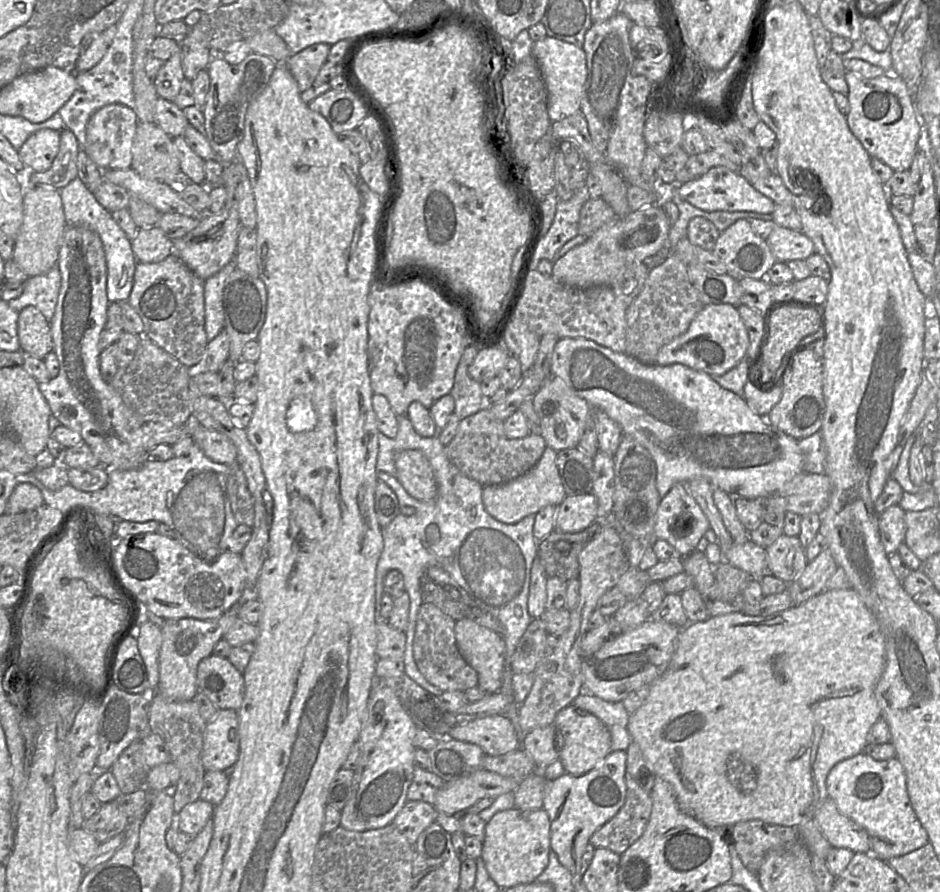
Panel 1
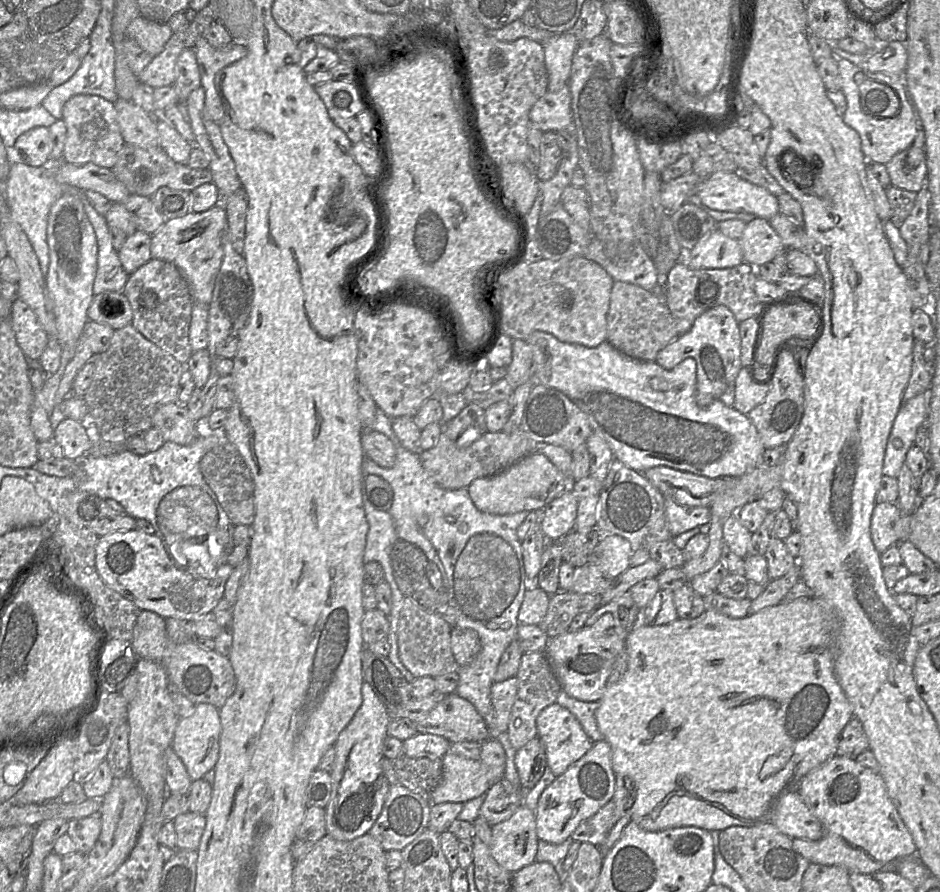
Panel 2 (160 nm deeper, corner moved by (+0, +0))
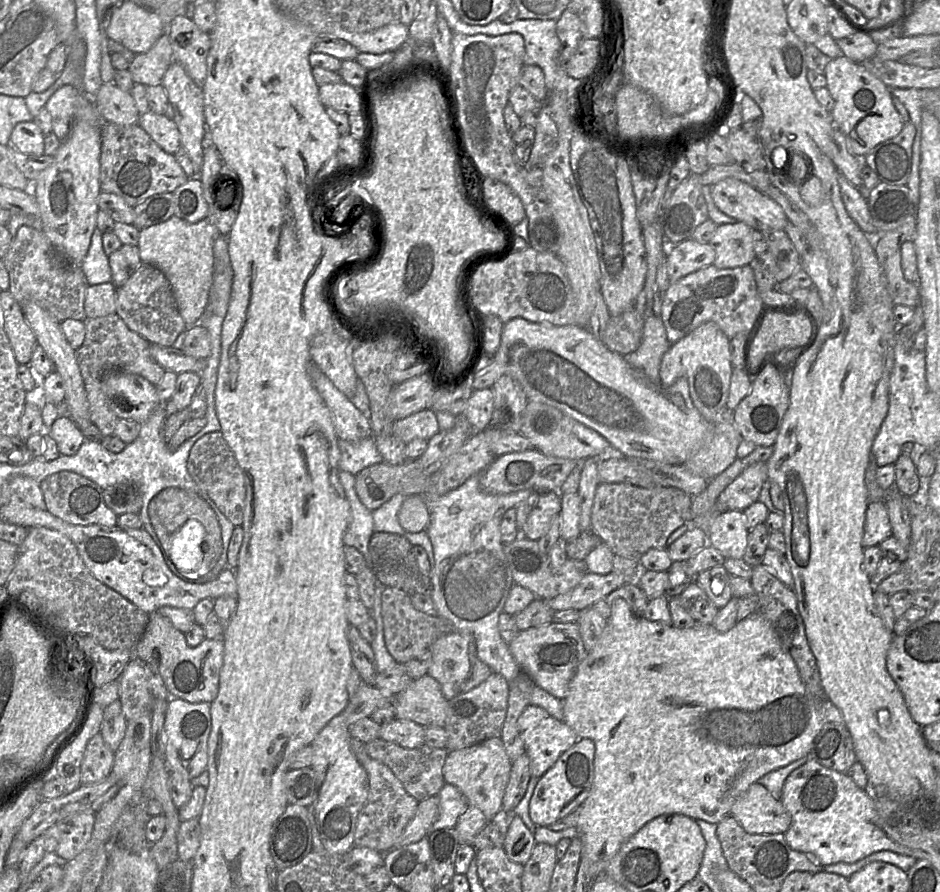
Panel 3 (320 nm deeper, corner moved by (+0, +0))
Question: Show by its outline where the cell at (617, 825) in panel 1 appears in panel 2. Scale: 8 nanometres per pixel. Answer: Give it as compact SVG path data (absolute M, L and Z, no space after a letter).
M611 799L594 815L583 820L571 835L571 839L601 846L614 824L615 802Z

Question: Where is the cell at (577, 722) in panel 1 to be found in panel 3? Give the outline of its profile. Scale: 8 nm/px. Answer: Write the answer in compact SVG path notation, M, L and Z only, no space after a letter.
M528 705L518 719L518 726L525 745L525 753L530 759L532 777L540 778L549 770L562 753L577 741L577 734L563 721L552 717L545 709Z

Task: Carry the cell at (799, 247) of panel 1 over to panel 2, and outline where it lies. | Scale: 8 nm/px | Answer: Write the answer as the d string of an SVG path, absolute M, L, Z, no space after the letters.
M762 218L748 222L738 241L744 263L753 267L772 262L780 253L786 253L787 249L769 221Z

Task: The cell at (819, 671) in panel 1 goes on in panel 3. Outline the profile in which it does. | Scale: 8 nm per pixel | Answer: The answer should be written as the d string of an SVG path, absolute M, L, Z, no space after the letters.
M616 600L611 615L606 619L606 627L594 646L581 660L572 677L563 702L563 722L579 739L591 739L595 744L594 777L591 792L576 809L579 811L576 826L582 848L579 869L589 875L602 876L621 846L645 824L664 814L680 814L718 824L730 816L734 803L742 797L754 783L764 775L790 763L807 757L815 737L828 723L844 722L841 711L826 697L817 698L810 694L802 681L798 668L791 655L784 650L769 621L756 613L737 623L726 632L717 631L711 624L696 624L690 629L680 629L672 625L646 620L635 615L626 601Z

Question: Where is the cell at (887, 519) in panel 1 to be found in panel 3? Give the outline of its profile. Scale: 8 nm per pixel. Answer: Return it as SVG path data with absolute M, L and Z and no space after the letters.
M871 502L866 510L862 546L878 546L882 541L892 536L886 503Z

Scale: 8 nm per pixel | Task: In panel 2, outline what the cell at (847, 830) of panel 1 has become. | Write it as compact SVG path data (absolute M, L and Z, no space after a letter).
M784 792L778 797L770 822L792 839L819 840L824 836L822 823L798 792Z

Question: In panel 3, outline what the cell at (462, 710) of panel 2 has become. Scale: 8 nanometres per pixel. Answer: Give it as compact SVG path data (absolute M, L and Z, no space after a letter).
M424 675L411 683L393 698L396 719L416 722L423 727L444 727L448 700L440 683Z

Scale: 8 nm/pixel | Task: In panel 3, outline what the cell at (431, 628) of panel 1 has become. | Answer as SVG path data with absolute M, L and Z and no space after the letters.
M387 587L381 595L381 600L385 645L399 664L430 652L432 645L439 637L454 631L454 625L448 619L417 610L409 595L402 590Z

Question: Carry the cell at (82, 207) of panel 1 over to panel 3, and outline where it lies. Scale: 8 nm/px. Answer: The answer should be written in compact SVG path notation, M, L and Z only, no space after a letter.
M96 228L91 237L88 252L82 261L82 270L86 276L88 285L111 283L111 269L109 256L103 250L103 233Z

